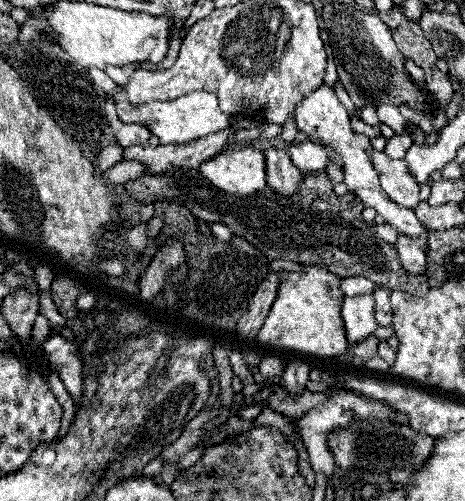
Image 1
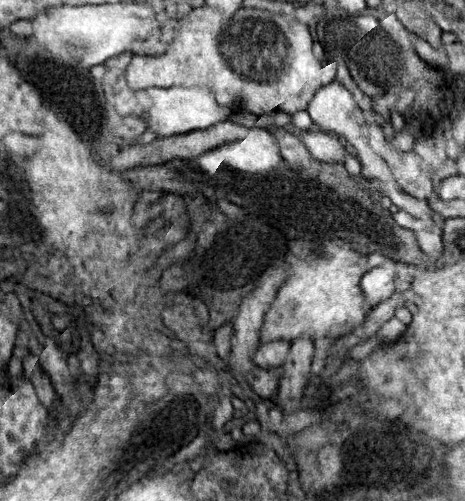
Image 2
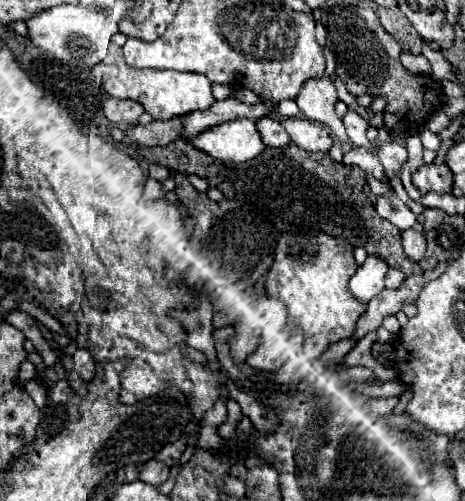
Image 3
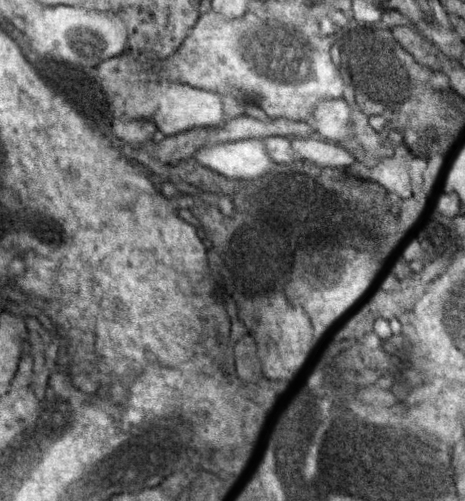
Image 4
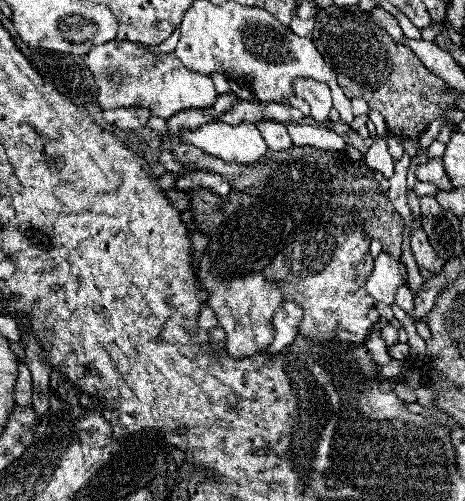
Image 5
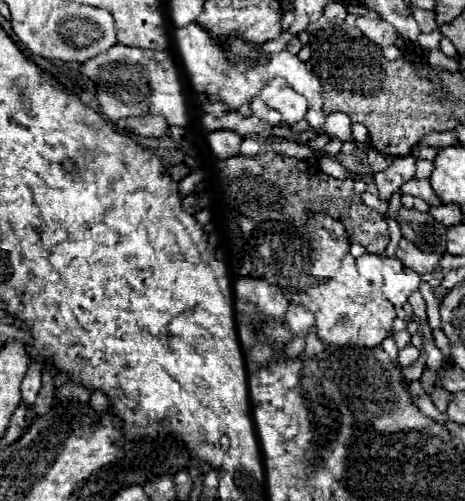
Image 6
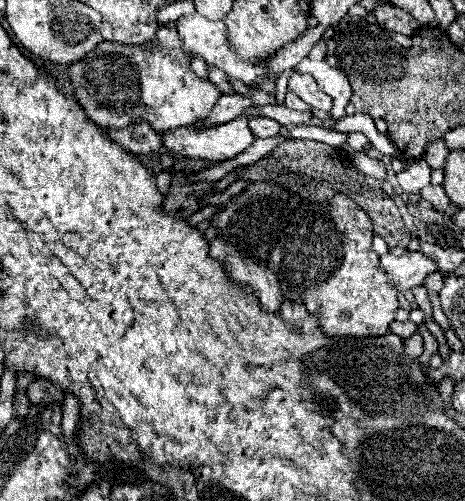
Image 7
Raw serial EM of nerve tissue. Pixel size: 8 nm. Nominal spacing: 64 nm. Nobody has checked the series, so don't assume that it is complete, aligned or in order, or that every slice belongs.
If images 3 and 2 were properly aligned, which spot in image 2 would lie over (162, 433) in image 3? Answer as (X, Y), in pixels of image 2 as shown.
(177, 435)

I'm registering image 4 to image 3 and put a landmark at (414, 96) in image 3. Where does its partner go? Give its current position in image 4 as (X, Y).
(437, 113)

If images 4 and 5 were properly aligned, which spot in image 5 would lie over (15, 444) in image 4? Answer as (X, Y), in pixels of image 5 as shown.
(30, 456)

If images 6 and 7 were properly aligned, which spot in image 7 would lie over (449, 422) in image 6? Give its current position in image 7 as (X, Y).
(457, 419)

